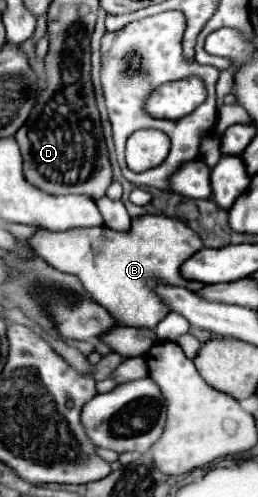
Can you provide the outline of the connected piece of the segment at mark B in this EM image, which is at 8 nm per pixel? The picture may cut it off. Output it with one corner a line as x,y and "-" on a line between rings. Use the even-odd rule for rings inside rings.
133,217
129,231
115,231
105,225
69,229
63,233
39,229
29,237
29,247
57,271
77,275
89,295
109,309
119,325
155,329
155,325
169,313
169,305
155,293
161,283
185,287
191,293
205,287
205,283
193,283
181,275
181,265
203,247
203,241
177,217

